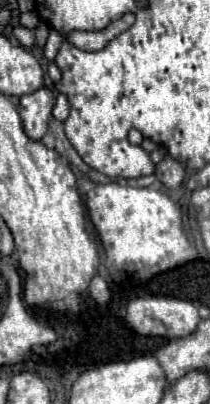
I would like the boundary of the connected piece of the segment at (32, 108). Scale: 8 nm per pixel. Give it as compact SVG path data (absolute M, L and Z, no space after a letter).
M39 88L31 94L21 96L19 102L19 114L23 120L23 128L29 138L41 140L43 134L47 132L47 124L51 118L51 110L55 104L55 94L49 88Z

